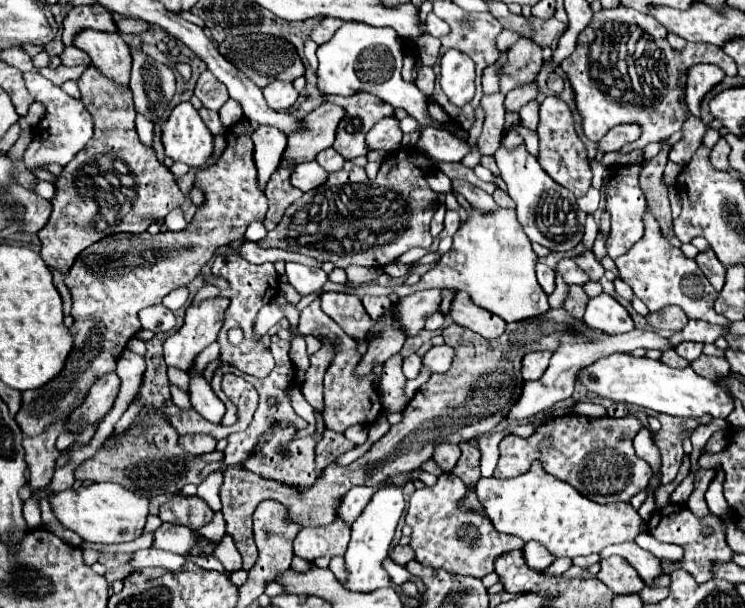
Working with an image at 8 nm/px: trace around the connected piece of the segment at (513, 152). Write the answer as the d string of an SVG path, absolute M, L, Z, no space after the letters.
M524 144L516 148L500 146L496 150L496 164L500 168L500 176L506 182L510 198L516 202L516 216L522 224L524 232L532 242L548 246L554 252L566 252L580 244L584 234L586 214L578 210L574 194L554 182L538 164L538 160L526 150Z

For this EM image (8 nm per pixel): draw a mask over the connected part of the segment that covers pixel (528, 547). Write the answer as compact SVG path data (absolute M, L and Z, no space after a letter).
M526 542L522 554L526 558L526 564L530 564L532 570L542 570L554 562L554 556L538 542Z

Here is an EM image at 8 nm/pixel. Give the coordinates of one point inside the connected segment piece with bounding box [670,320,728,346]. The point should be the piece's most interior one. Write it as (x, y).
(696, 330)

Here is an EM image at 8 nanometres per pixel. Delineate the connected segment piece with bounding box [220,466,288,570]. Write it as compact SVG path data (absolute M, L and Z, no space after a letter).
M230 466L224 472L224 484L220 488L220 498L222 498L222 514L224 514L224 520L226 520L226 532L234 538L236 548L244 558L244 568L246 570L250 570L254 566L256 558L258 558L254 536L252 536L252 514L262 500L274 498L274 490L288 490L288 488L278 484L278 482L264 480L264 478L252 474L250 470L246 470L246 468Z

